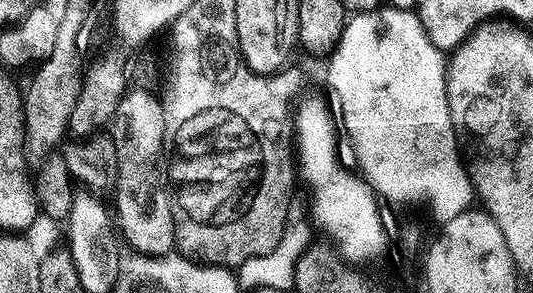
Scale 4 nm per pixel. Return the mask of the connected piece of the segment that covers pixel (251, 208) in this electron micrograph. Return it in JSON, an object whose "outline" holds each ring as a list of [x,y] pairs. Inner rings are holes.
{"outline":[[[286,159],[278,171],[266,167],[262,183],[254,179],[246,187],[246,203],[224,203],[197,206],[170,199],[170,213],[174,218],[174,242],[185,258],[198,265],[237,269],[242,262],[270,253],[284,233],[290,199],[296,195],[296,159]]]}

